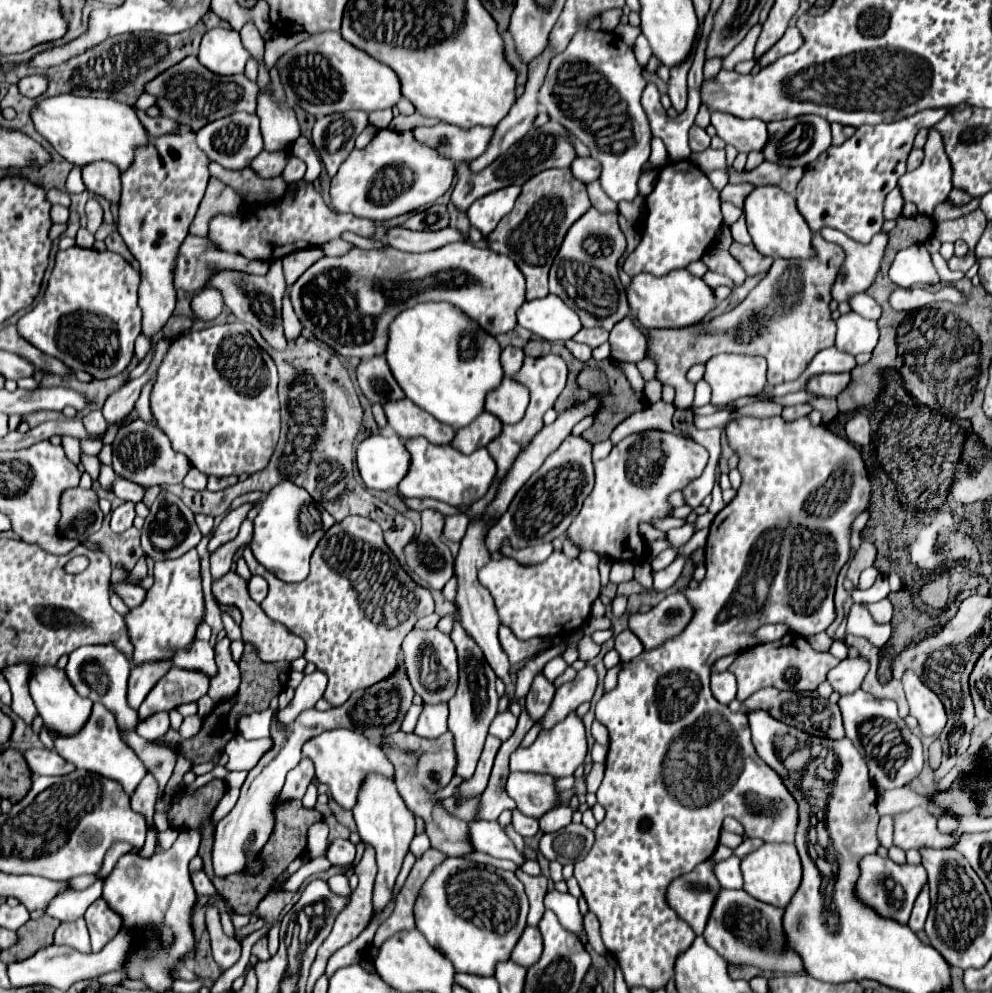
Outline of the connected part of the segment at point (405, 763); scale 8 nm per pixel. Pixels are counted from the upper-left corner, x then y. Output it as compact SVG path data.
M396 732L382 738L380 748L384 750L386 758L394 764L398 770L396 784L398 792L404 798L408 810L414 812L414 816L420 816L426 822L426 834L432 842L432 848L446 852L448 856L462 856L470 852L468 844L464 844L464 836L468 836L468 826L458 816L452 816L444 806L442 800L436 796L442 788L446 788L454 776L454 748L452 748L452 734L446 732L444 736L436 740L424 740L416 734Z

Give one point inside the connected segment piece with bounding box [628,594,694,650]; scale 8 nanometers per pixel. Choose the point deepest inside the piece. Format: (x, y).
(665, 621)

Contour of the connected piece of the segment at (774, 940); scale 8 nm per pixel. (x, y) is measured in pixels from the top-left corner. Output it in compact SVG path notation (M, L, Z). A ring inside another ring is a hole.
M720 890L720 900L716 900L708 928L704 930L704 940L732 966L756 966L768 972L804 974L804 962L788 948L782 918L784 908L760 902L744 890Z

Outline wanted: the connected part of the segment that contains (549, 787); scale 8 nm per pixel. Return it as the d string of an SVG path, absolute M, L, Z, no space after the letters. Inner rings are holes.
M512 772L506 782L506 792L516 802L516 808L522 814L536 820L560 806L556 778L548 774Z

